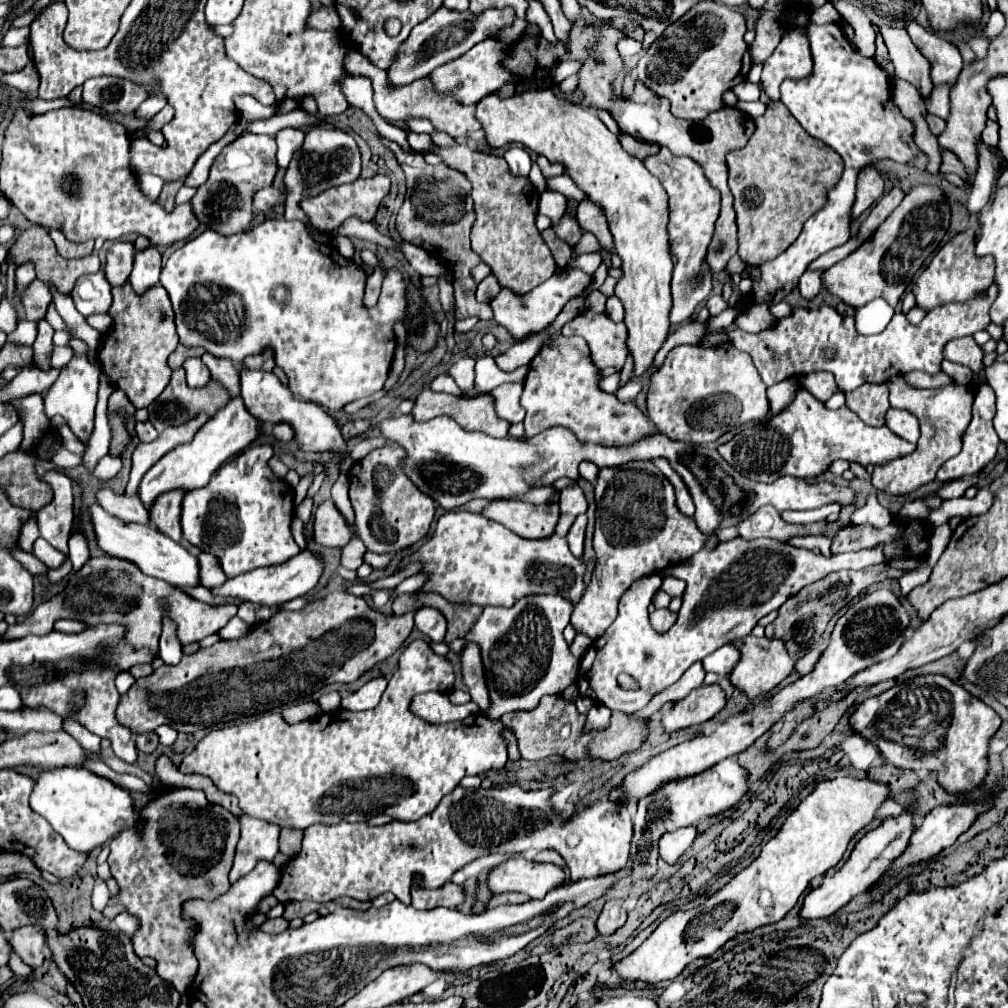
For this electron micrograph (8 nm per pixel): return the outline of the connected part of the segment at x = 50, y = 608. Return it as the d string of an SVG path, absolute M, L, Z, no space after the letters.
M100 556L90 558L82 570L70 574L66 586L62 592L58 592L54 598L38 604L24 622L18 622L14 626L8 626L8 632L4 638L24 638L30 634L44 636L52 630L56 620L80 620L88 626L98 624L126 624L126 640L130 644L140 648L150 648L150 652L158 652L158 640L162 632L162 620L170 618L176 622L178 638L182 644L192 644L202 640L208 634L218 632L226 626L226 622L236 614L236 606L218 606L214 608L208 602L200 602L180 588L174 588L166 584L164 580L154 580L152 576L146 576L140 572L136 564L130 564L130 560L118 560L116 556Z

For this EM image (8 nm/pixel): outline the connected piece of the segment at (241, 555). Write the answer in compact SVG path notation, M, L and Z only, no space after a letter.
M250 446L226 464L204 486L190 490L182 502L182 532L192 544L220 558L228 578L250 572L260 566L272 566L300 552L292 538L294 488L272 474L268 460L272 446Z

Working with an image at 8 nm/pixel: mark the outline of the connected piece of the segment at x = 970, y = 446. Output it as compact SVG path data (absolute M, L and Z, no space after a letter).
M980 384L974 392L974 406L972 406L972 422L968 426L968 430L964 432L964 438L962 438L962 450L958 456L950 458L940 470L938 470L938 480L940 482L950 482L950 480L956 480L956 478L978 478L982 468L994 460L996 452L998 452L998 446L1002 444L1002 440L998 440L998 434L994 430L994 390L988 386L988 384Z

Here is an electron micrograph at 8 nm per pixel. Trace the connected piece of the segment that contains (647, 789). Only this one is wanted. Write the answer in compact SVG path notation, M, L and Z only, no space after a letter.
M880 588L872 594L860 594L860 598L852 606L848 606L846 612L840 616L828 648L824 650L816 668L810 674L786 686L782 692L774 694L770 700L756 704L752 710L746 710L742 714L728 718L726 724L720 726L710 736L696 736L688 742L682 742L670 750L660 752L642 768L632 770L620 784L620 792L628 802L638 804L642 796L650 796L650 792L656 792L658 788L662 788L662 784L684 780L686 776L696 776L698 772L704 772L706 768L722 762L724 758L738 756L742 750L754 744L762 734L766 734L774 724L778 724L798 702L820 694L828 686L844 684L848 678L852 678L860 670L876 662L882 662L886 658L892 658L904 640L906 628L908 628L908 614L894 592L890 592L888 588Z

